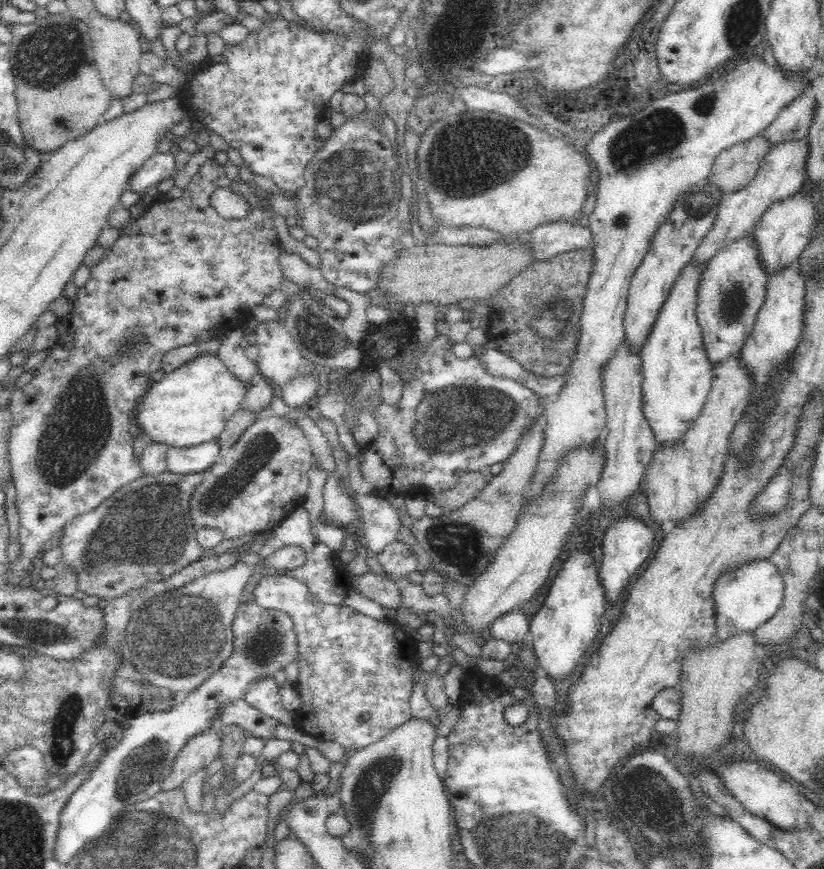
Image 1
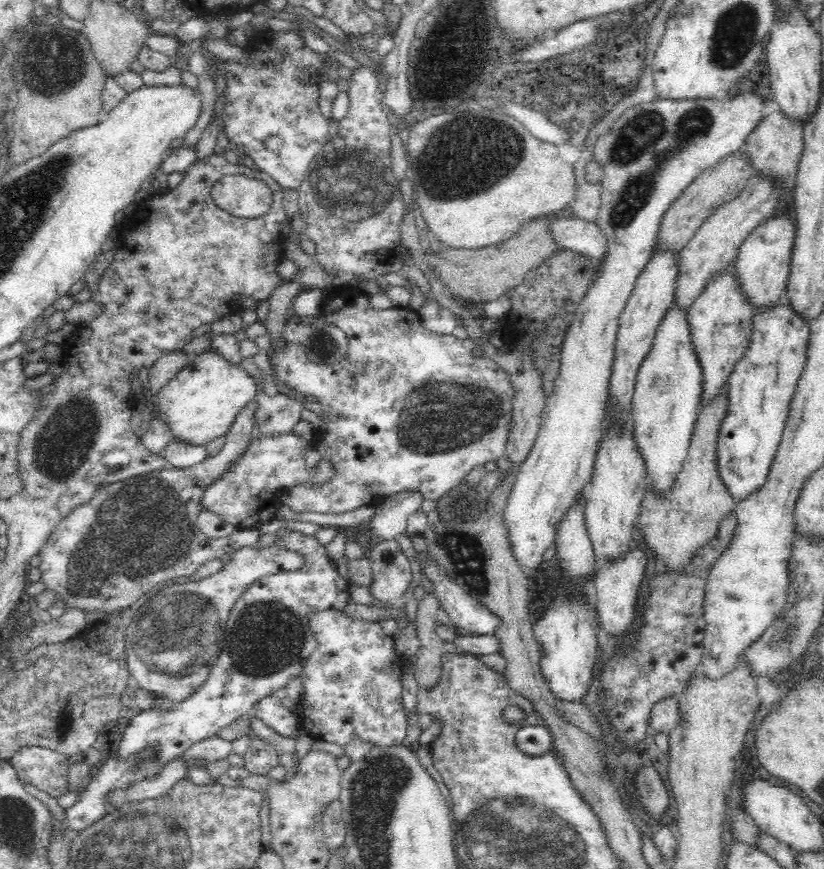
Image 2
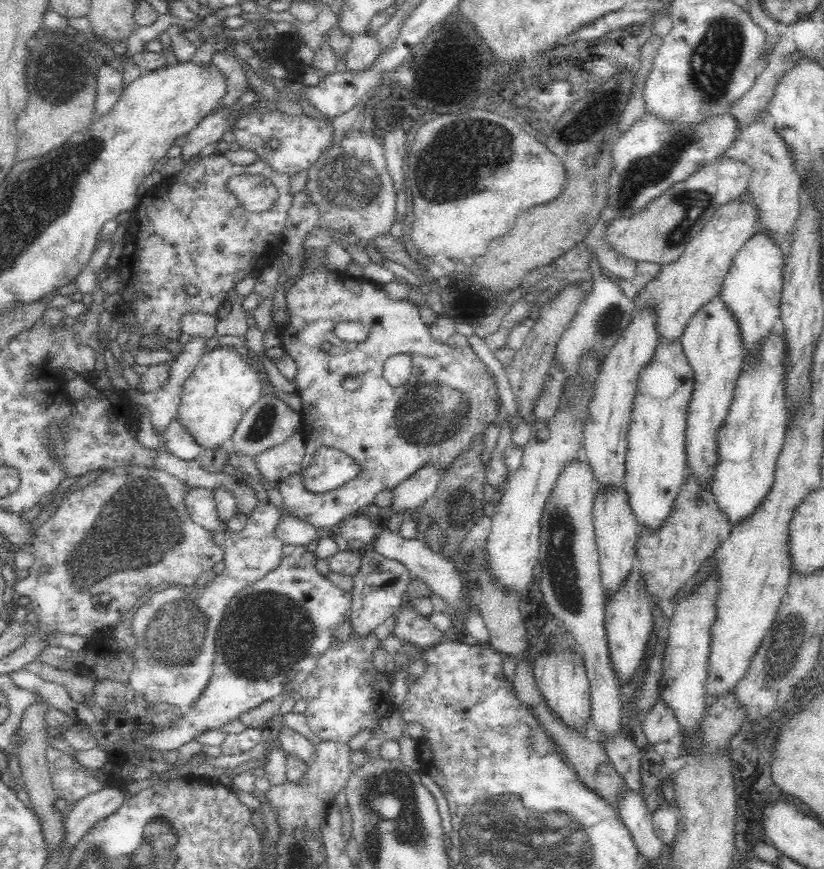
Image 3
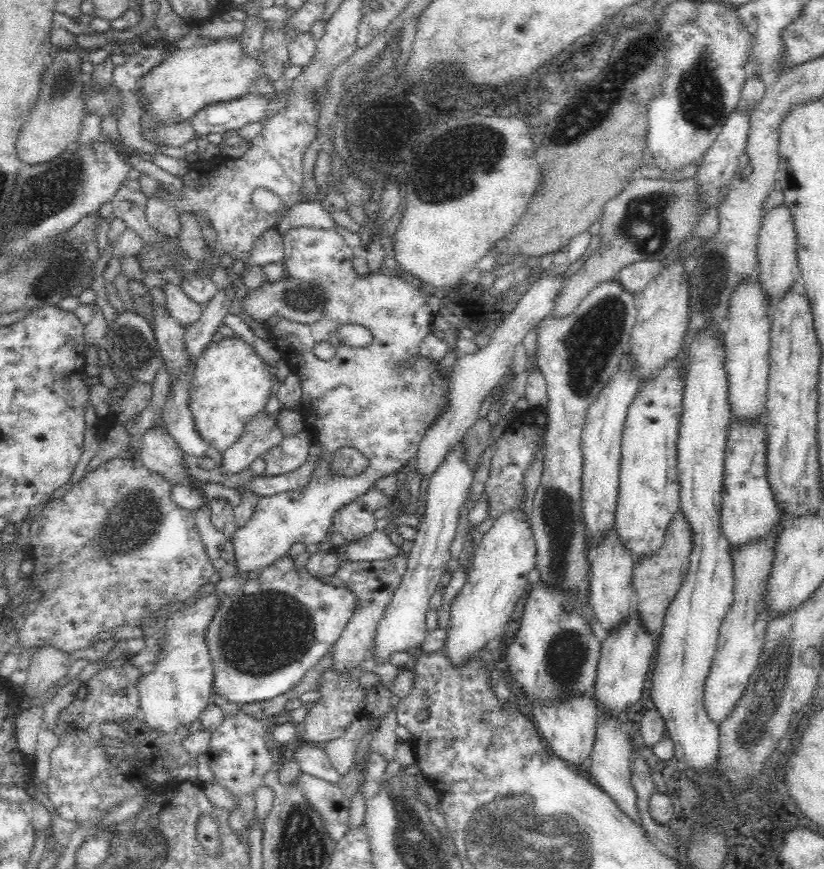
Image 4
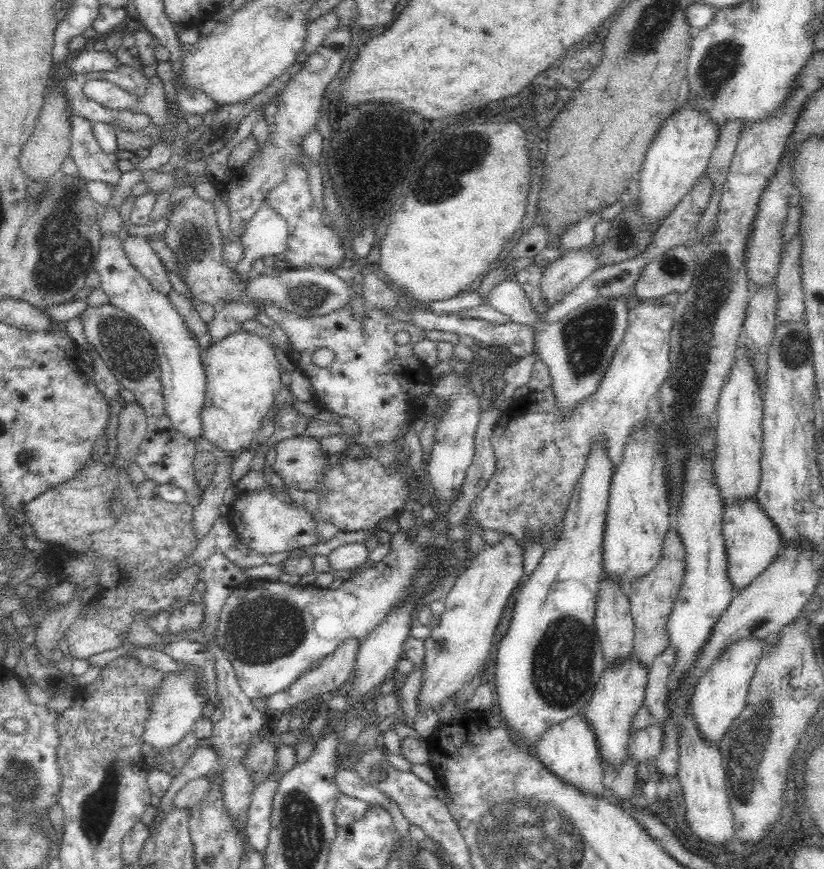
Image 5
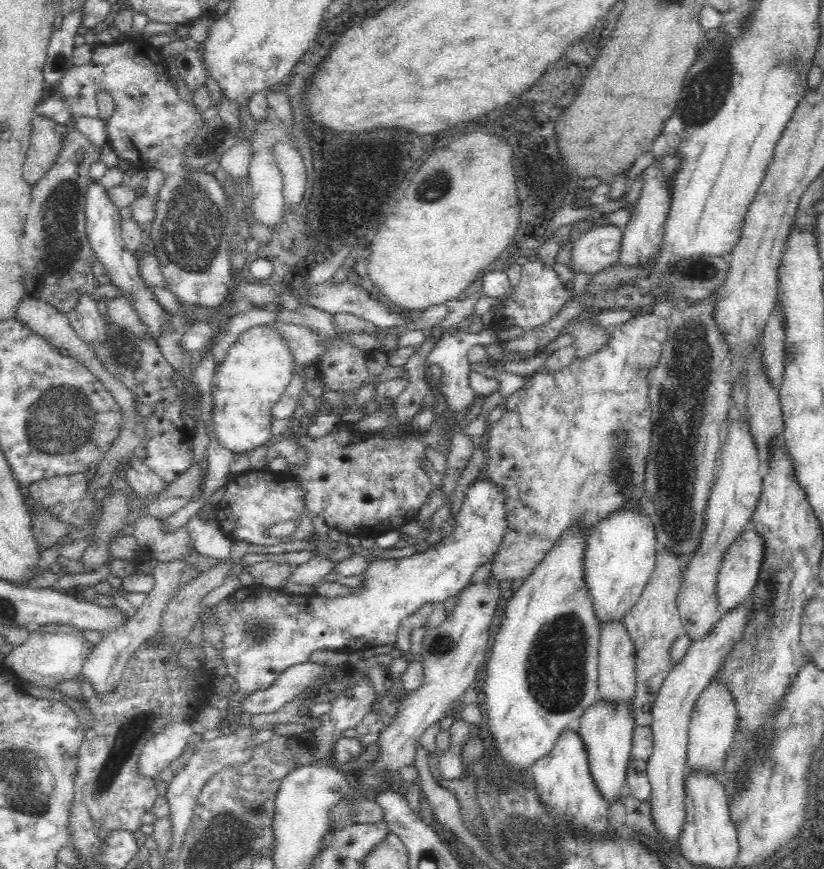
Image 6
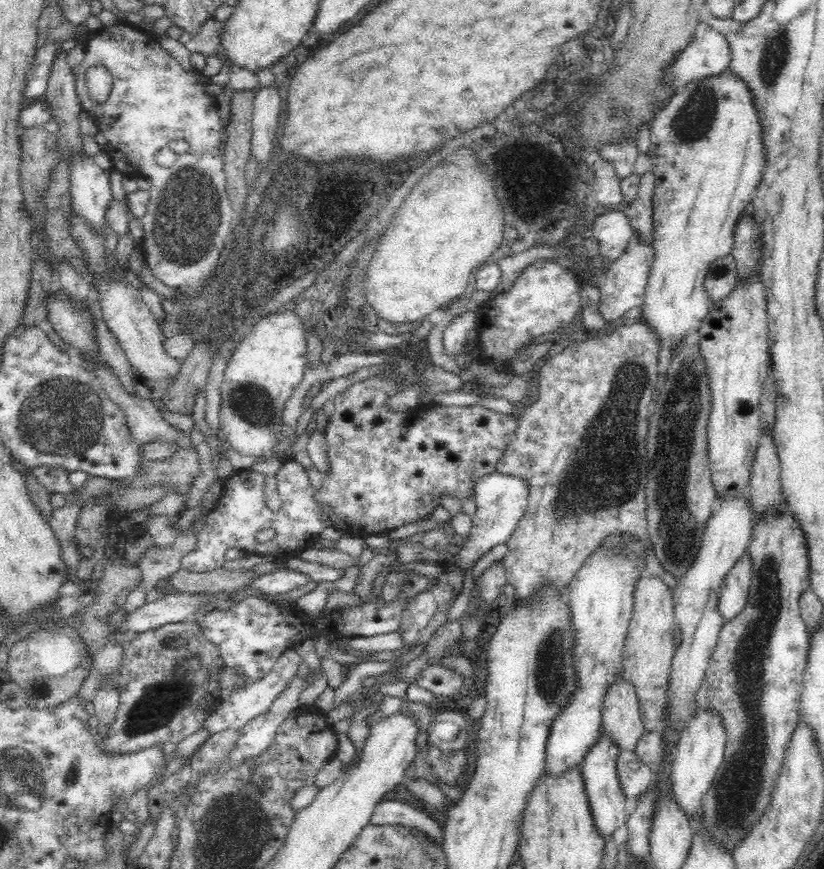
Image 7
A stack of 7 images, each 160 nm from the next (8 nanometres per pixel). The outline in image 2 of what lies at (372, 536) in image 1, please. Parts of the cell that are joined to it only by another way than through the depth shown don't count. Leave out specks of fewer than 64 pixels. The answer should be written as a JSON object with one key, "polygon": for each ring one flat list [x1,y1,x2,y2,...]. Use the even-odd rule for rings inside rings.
{"polygon":[[408,488,377,503,376,514,369,521,372,536,381,537,381,541,397,539,406,532,408,518,421,510,425,499,417,488]]}

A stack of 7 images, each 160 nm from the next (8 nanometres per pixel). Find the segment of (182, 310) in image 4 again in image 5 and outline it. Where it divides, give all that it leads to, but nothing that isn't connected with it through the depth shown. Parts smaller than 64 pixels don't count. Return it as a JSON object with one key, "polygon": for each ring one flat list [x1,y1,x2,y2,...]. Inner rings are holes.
{"polygon":[[129,234,123,240,123,247,134,268,145,276,158,292,162,291,167,295,172,290,164,265,146,237]]}

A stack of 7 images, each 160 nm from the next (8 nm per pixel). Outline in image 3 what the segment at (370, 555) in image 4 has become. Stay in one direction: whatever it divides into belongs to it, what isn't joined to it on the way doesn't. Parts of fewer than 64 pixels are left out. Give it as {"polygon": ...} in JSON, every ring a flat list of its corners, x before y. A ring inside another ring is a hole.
{"polygon":[[388,528,378,532,377,538,368,550,376,551,377,554,385,558,390,558,390,560,396,560,404,564,412,577,417,577,418,580,426,582,432,588,433,594,438,594,438,596,444,598,446,604,450,606,450,612,456,610,456,612,461,612,462,615,464,614,466,600,462,598,461,576,458,574,458,570,456,570,456,565,453,562,449,562,440,551,428,549,423,542,416,540,414,537,412,539,401,538]]}

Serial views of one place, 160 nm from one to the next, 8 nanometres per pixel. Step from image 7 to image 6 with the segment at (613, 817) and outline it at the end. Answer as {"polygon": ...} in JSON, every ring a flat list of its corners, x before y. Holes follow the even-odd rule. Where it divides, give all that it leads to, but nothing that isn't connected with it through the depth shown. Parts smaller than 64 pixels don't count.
{"polygon":[[600,700,587,708,577,720,577,732,584,743,592,779,608,805,612,801,620,801,626,794,626,764,631,758,633,730,636,725,632,709,633,705]]}

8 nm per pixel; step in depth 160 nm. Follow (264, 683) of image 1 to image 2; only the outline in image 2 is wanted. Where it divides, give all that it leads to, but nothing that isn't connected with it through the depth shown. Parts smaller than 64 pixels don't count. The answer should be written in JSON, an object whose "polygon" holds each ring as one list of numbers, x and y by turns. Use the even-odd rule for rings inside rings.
{"polygon":[[270,695,259,700,252,712,274,732,282,737,295,738,299,724,299,715,294,715,282,706,281,700,275,695]]}

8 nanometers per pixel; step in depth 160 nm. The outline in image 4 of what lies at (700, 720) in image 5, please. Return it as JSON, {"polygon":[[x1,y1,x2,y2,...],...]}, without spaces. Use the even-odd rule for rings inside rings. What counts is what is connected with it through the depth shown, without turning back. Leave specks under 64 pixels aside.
{"polygon":[[768,536,756,544,748,544,731,551,734,562,734,600,720,626,716,652,710,662,708,676,704,684,704,711,710,720,718,726,734,710,743,692,748,686,750,677,759,663,765,644,768,609,762,603,764,584,773,568,774,546,777,539]]}

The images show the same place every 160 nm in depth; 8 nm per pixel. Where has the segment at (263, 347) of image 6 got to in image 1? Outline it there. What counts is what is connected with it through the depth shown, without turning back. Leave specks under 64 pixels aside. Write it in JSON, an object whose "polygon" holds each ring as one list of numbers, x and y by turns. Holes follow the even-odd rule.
{"polygon":[[202,353,194,357,194,360,185,362,180,368,166,373,160,381,153,382,138,402,134,412,137,414,141,431,144,432,142,436,149,441,163,442,169,447,176,448,196,446,217,438,231,416,240,409,240,402,247,390,248,387,227,369,217,354]]}

